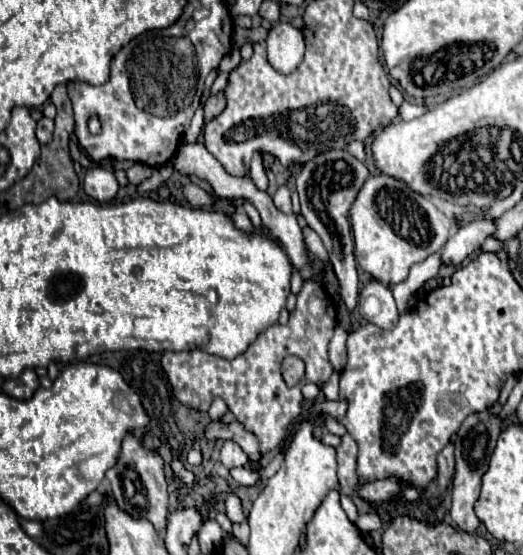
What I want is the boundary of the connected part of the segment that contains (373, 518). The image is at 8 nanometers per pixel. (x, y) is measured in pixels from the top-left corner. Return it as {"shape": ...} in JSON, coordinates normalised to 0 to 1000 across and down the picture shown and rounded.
{"shape":[[[702,923],[702,926],[686,926],[679,944],[686,948],[690,959],[713,959],[713,955],[721,955],[728,948],[728,937],[725,937],[725,930],[717,923]]]}

